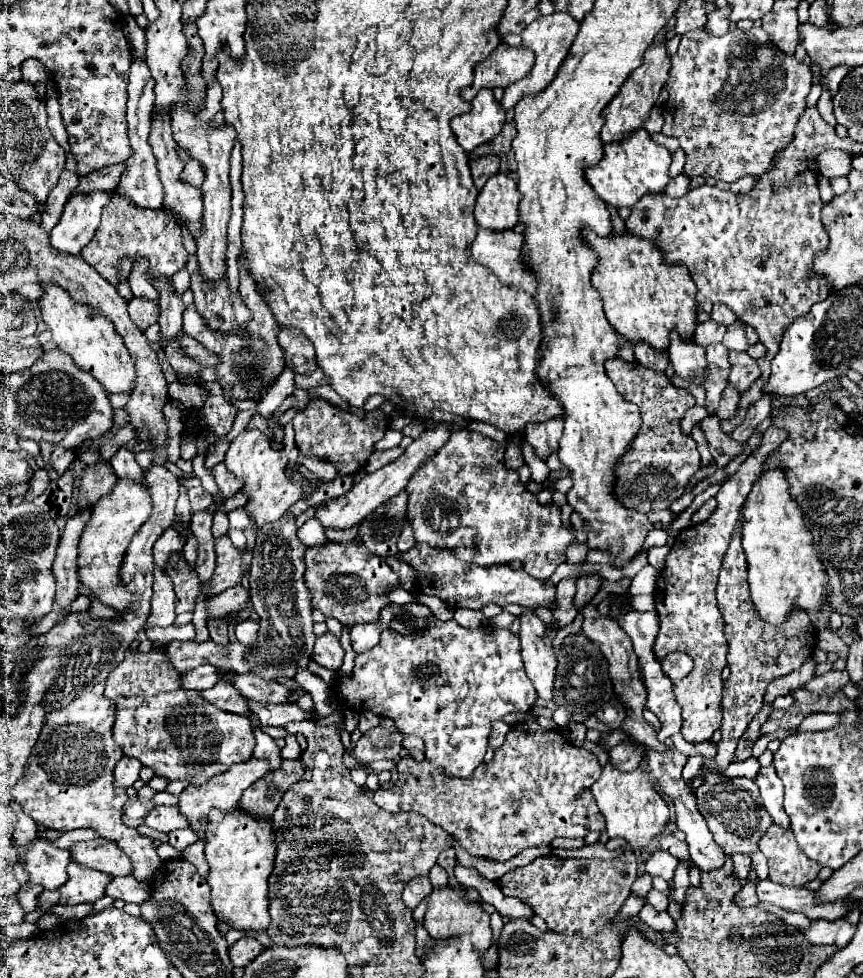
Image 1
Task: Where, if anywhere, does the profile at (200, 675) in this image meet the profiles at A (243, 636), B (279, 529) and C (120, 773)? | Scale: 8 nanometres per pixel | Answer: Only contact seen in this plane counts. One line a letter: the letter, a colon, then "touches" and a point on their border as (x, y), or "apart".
A: apart
B: touches (201, 665)
C: apart

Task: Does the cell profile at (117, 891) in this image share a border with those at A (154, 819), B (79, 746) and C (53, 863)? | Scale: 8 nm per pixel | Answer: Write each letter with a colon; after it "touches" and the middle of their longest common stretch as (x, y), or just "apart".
A: apart
B: touches (136, 878)
C: apart

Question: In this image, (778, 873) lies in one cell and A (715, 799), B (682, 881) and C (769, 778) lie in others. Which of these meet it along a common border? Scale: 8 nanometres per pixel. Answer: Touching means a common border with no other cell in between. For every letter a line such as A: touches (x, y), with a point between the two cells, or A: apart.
A: touches (762, 834)
B: apart
C: touches (781, 825)

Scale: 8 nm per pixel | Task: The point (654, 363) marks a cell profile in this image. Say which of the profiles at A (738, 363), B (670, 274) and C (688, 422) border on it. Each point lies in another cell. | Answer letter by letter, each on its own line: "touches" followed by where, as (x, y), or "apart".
A: apart
B: touches (650, 345)
C: apart

